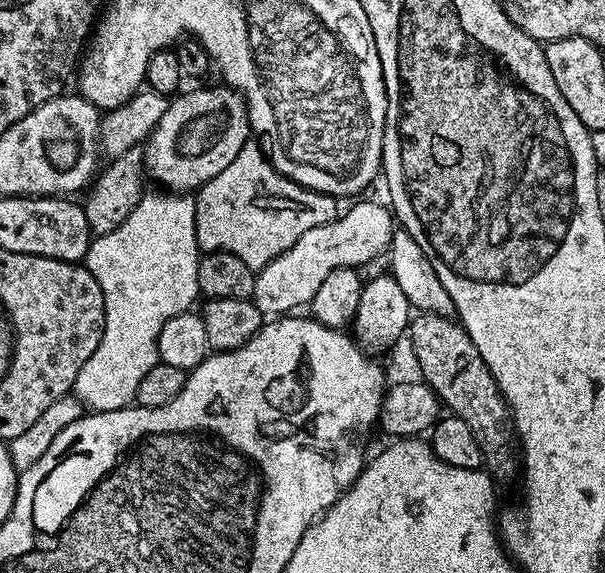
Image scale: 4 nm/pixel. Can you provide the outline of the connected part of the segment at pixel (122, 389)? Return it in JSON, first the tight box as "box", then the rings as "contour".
{"box":[72,190,202,412],"contour":[[[157,190],[161,192],[153,192],[145,194],[141,197],[141,201],[131,214],[127,215],[123,224],[112,230],[109,234],[102,236],[94,235],[89,242],[89,249],[84,258],[85,268],[95,278],[95,282],[99,282],[99,290],[103,290],[103,302],[105,303],[105,329],[103,330],[103,338],[99,342],[99,346],[95,350],[95,354],[91,354],[91,358],[87,358],[87,362],[83,362],[83,370],[79,370],[79,378],[75,378],[73,383],[72,395],[80,400],[86,409],[95,412],[110,412],[111,410],[119,410],[120,408],[130,407],[134,403],[137,391],[139,390],[139,382],[143,378],[143,374],[147,374],[147,370],[151,370],[159,363],[157,354],[157,339],[163,330],[163,326],[171,318],[175,318],[179,314],[190,311],[194,307],[193,303],[199,300],[199,262],[202,258],[202,251],[197,246],[197,227],[195,226],[195,210],[197,209],[196,199],[189,194],[174,194],[169,190]]]}

